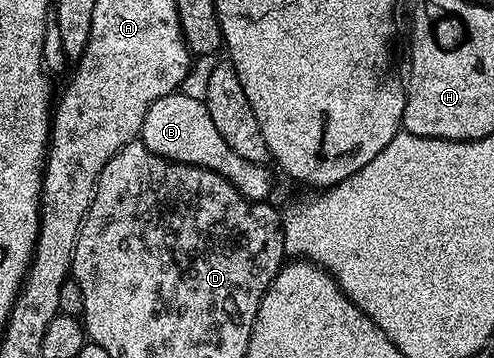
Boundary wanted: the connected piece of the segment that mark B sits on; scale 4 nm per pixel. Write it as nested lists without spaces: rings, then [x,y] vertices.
[[[175,92],[156,100],[152,108],[144,116],[144,124],[140,141],[153,154],[166,158],[170,162],[182,162],[185,166],[202,166],[205,170],[224,176],[250,202],[264,202],[271,196],[270,189],[274,182],[270,179],[267,168],[261,162],[244,160],[242,156],[228,148],[224,136],[220,136],[216,124],[212,124],[212,116],[208,112],[205,101]]]

